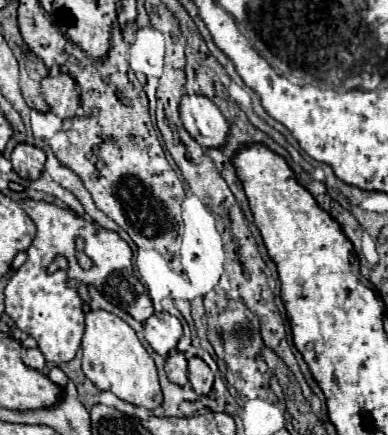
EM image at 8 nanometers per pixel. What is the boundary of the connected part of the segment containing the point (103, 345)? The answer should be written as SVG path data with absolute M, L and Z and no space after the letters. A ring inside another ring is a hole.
M90 310L86 314L86 330L82 336L82 354L82 370L100 390L110 390L120 400L148 410L162 404L156 364L138 340L136 332L122 318L106 310Z

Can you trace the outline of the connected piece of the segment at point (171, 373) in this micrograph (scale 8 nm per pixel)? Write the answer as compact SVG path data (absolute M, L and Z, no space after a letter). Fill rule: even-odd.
M176 350L166 358L166 376L178 386L188 384L188 366L186 366L186 358L182 352Z

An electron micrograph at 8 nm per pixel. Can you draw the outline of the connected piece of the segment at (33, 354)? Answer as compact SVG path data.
M22 346L22 352L20 352L20 358L22 358L22 362L26 364L26 366L30 366L30 368L34 368L34 370L42 370L44 368L44 356L42 356L42 352L38 350L38 348L24 348Z

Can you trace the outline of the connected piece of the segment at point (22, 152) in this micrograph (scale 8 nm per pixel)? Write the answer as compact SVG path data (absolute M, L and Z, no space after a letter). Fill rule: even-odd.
M18 144L10 156L14 172L24 180L36 180L42 174L46 154L42 148L36 148L32 144Z

